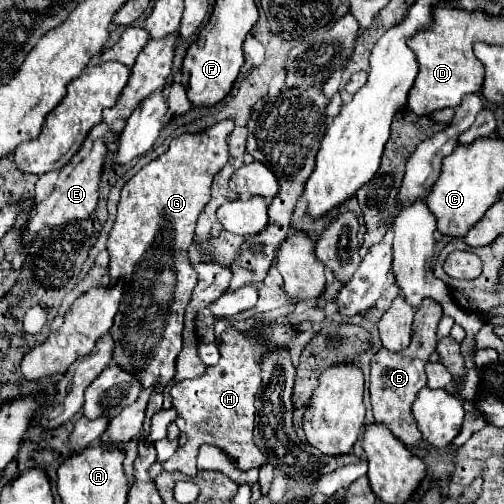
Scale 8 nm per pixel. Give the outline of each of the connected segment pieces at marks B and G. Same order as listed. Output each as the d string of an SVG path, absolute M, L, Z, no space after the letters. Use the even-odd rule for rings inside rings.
M427 298L421 302L421 306L415 312L415 320L413 326L417 326L419 330L415 330L411 343L403 354L391 354L387 350L379 350L373 356L371 362L371 384L369 384L369 394L371 394L371 406L373 406L373 414L375 414L375 422L387 426L403 444L411 446L421 442L421 434L417 428L417 422L413 418L411 406L413 400L417 398L417 392L425 386L427 378L425 378L425 363L429 358L429 354L435 352L437 348L437 324L443 316L443 308L439 302Z
M223 120L201 134L183 134L171 140L165 154L145 164L121 190L117 220L107 240L109 252L109 284L123 282L123 298L115 314L109 334L113 336L113 360L123 370L135 374L143 388L153 386L153 392L163 392L175 376L175 360L181 352L183 314L195 288L195 270L191 270L187 248L195 236L197 216L211 198L211 180L227 164L227 136L233 130L231 120Z

